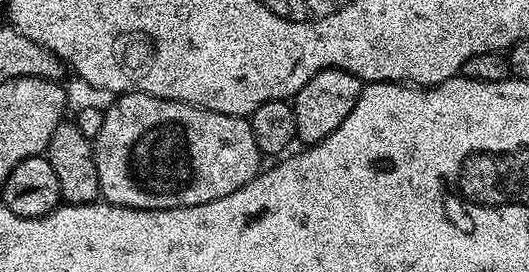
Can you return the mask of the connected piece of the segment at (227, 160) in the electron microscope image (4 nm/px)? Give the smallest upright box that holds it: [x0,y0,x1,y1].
[93,92,261,210]

